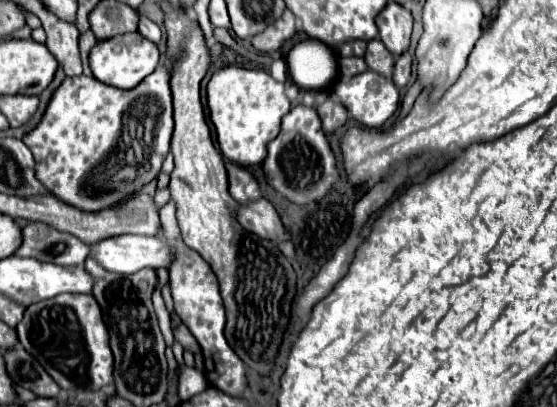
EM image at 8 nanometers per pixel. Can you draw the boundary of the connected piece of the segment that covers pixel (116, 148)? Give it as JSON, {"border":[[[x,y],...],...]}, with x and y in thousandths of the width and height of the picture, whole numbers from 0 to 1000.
{"border":[[[284,162],[237,221],[215,221],[151,182],[115,192],[68,310],[39,339],[61,378],[65,437],[93,482],[147,521],[205,511],[269,452],[305,373],[309,236],[302,197],[302,162]]]}

